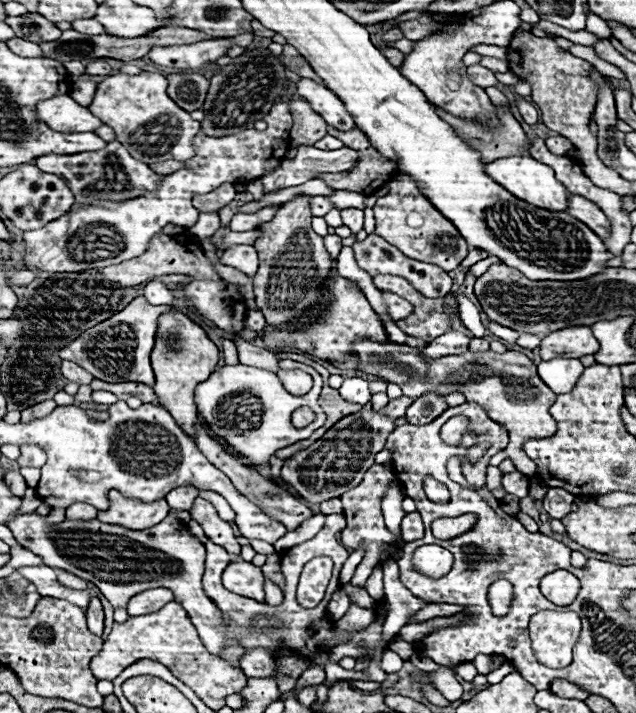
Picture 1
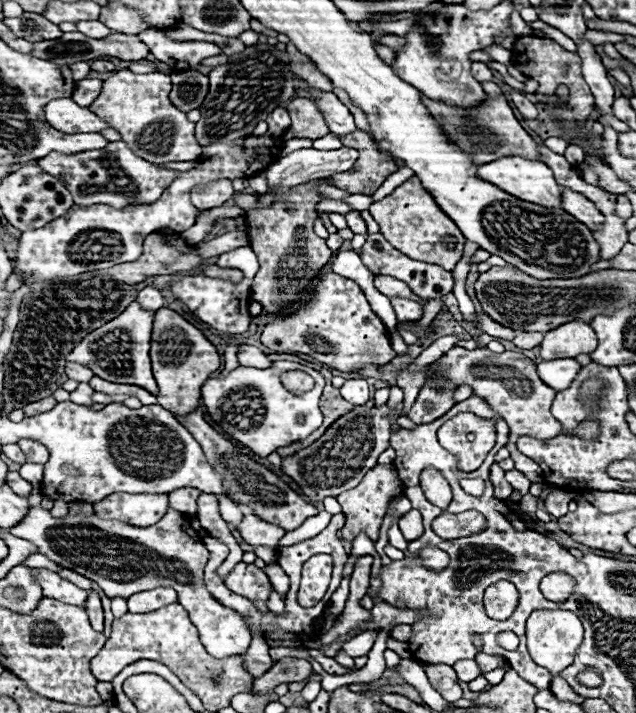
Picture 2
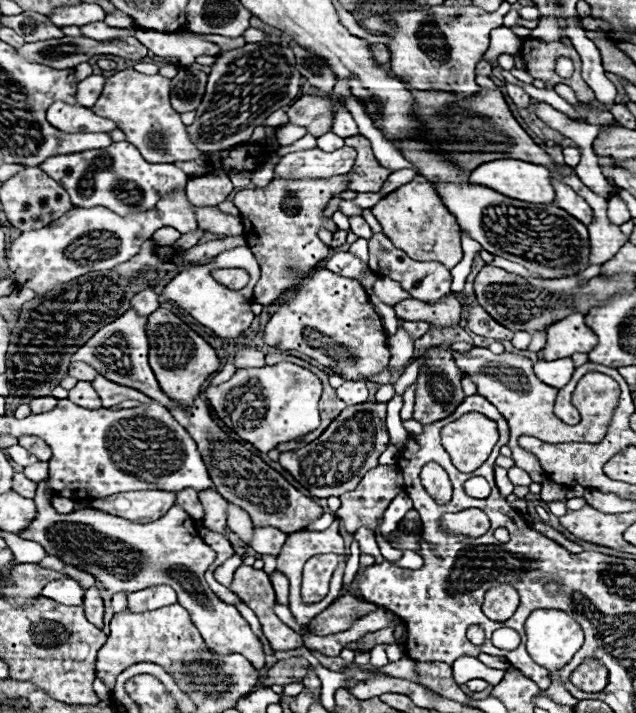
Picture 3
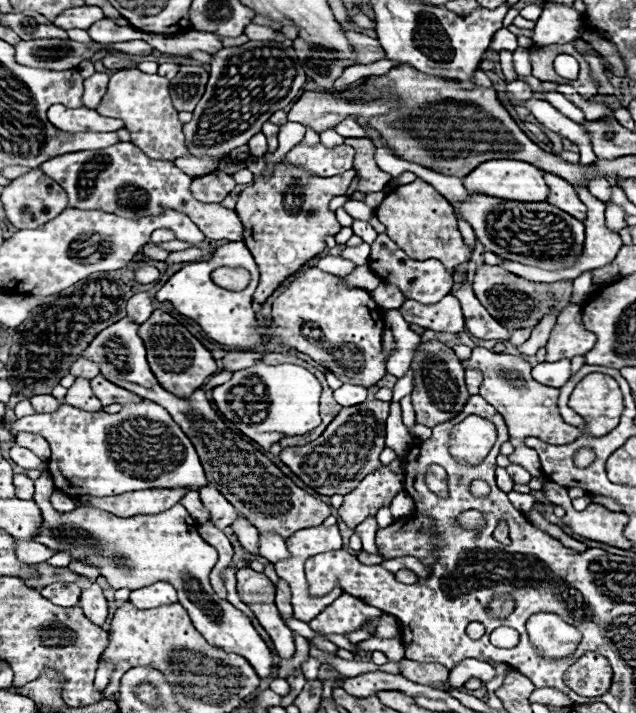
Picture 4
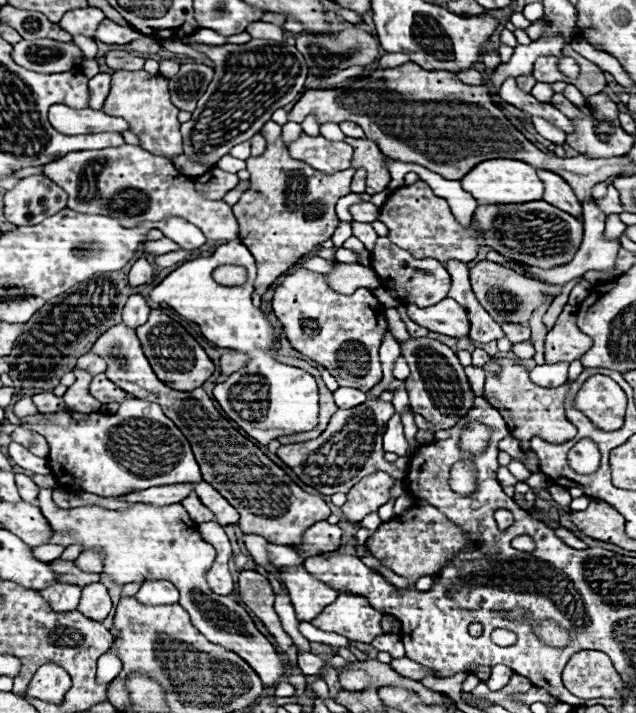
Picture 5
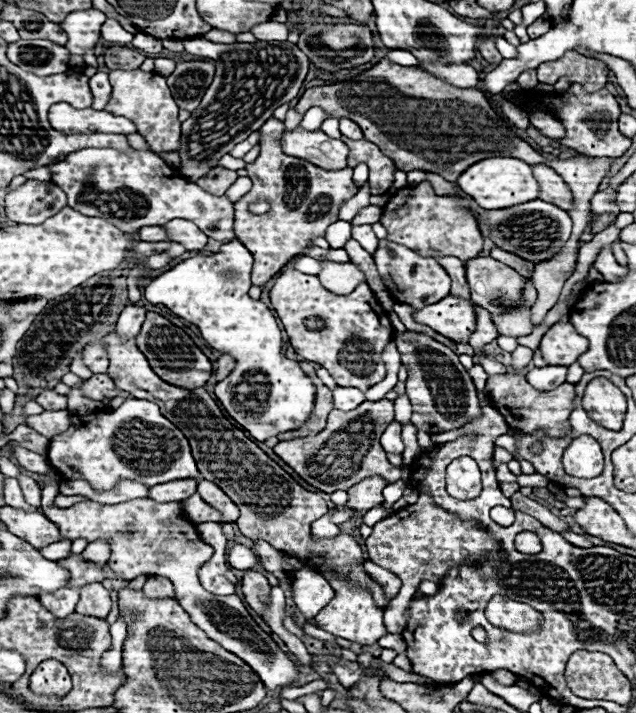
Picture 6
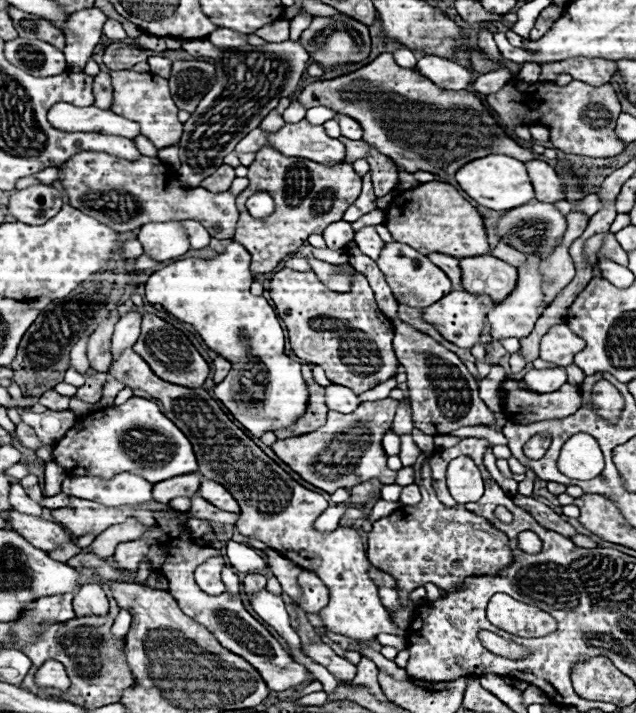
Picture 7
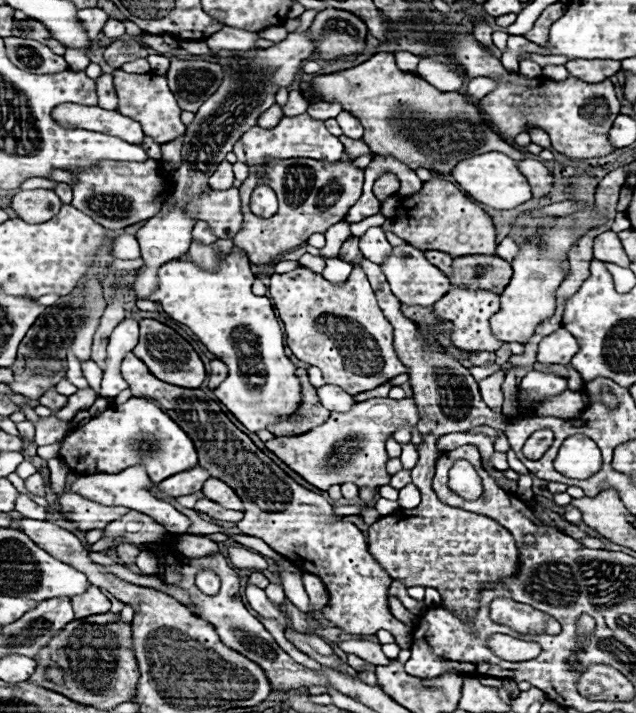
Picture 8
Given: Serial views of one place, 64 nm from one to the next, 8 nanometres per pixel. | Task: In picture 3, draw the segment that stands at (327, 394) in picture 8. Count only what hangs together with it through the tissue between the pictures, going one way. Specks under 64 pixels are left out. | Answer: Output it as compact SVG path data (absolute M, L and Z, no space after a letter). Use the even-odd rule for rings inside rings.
M348 380L344 382L338 390L336 390L338 398L344 400L348 406L354 406L354 404L364 404L368 400L368 388L366 388L366 382L354 382L354 380Z

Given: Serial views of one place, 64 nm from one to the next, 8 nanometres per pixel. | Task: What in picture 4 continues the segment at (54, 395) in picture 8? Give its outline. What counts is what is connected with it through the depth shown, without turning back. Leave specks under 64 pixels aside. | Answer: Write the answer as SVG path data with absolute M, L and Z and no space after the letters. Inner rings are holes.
M44 394L44 396L32 396L30 404L34 406L36 412L54 412L60 406L60 400L56 400L50 394Z

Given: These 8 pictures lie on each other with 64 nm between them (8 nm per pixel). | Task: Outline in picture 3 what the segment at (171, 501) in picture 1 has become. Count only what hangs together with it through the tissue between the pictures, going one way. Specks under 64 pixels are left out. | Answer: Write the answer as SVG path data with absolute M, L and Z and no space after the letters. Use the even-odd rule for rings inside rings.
M184 488L182 492L178 492L174 506L180 506L184 512L188 512L194 520L200 520L204 516L204 510L198 502L198 492L194 488Z

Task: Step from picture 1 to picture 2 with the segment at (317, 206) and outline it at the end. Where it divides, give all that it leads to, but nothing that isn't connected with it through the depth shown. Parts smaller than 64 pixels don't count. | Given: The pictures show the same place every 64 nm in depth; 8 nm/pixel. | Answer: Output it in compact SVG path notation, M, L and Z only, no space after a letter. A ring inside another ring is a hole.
M322 198L318 202L318 208L316 208L318 214L324 214L324 212L340 212L340 214L346 214L350 212L350 206L340 202L340 200L330 200L330 198Z

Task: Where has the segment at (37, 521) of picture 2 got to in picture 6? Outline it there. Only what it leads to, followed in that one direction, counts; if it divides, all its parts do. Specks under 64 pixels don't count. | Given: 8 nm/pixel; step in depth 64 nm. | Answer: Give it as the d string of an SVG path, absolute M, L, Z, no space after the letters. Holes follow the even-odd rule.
M130 500L117 505L94 504L80 502L68 508L68 516L58 516L58 506L42 504L42 512L52 520L62 534L62 540L78 540L86 538L88 542L106 540L110 544L110 560L108 568L122 580L134 580L138 574L146 576L162 576L174 584L176 600L190 614L194 624L210 636L210 640L218 642L228 652L240 656L258 672L260 680L268 690L280 690L292 684L298 678L296 664L278 648L278 644L260 630L260 626L252 620L242 600L232 596L214 596L204 590L198 578L198 570L210 556L214 554L212 546L200 540L194 524L184 516L184 510L178 502L156 504L154 500Z

